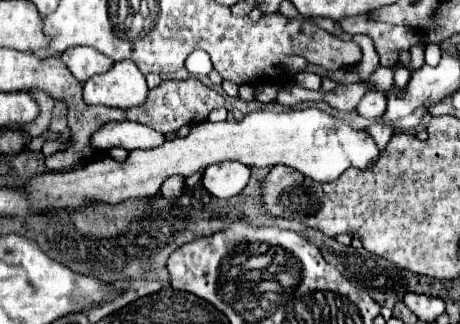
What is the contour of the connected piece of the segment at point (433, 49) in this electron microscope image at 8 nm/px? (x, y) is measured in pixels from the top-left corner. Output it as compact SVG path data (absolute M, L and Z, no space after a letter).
M427 43L425 47L425 63L427 65L437 65L437 61L441 59L441 47L435 43Z

